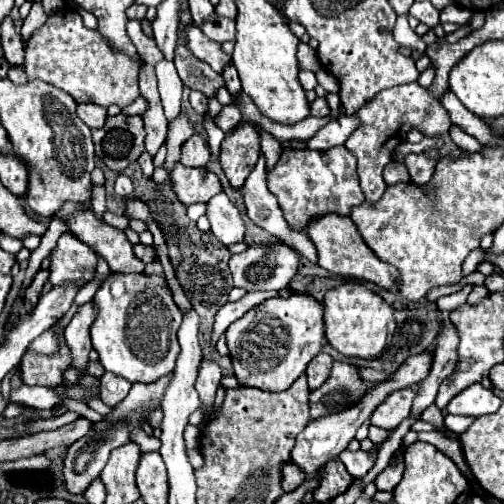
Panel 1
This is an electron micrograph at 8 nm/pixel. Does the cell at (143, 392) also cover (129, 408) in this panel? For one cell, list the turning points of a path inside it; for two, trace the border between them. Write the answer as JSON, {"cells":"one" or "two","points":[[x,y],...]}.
{"cells":"one","points":[[136,401]]}

